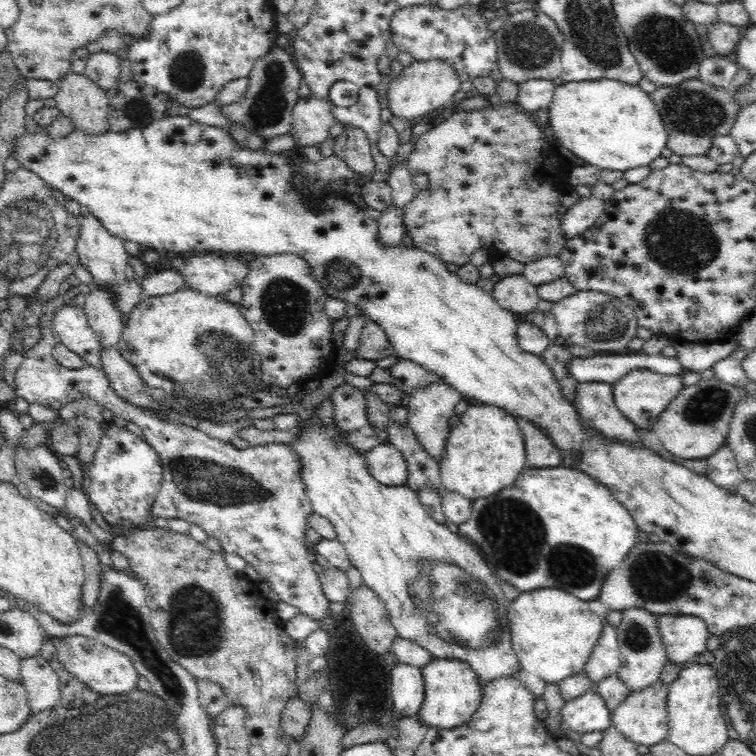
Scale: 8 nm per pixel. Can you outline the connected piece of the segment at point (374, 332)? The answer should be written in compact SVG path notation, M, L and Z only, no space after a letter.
M367 319L361 330L359 346L356 350L357 356L364 360L376 361L395 355L394 347L386 338L386 333L378 327L378 323L370 319Z

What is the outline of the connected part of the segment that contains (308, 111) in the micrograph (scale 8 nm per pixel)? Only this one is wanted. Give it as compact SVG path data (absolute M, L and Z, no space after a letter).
M308 96L302 97L293 110L290 134L295 138L296 148L319 146L330 136L330 128L336 122L330 110L331 101Z

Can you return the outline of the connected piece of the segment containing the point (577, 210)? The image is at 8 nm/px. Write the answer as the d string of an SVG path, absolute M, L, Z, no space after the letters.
M581 198L568 210L562 211L560 218L560 231L564 239L570 240L582 231L588 230L604 210L603 200L595 198Z

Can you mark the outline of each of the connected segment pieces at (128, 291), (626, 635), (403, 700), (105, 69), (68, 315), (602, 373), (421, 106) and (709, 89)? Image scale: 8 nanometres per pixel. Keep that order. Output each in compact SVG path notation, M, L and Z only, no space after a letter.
M84 208L84 214L78 221L78 238L74 244L74 252L78 260L86 266L93 276L95 286L106 286L111 292L115 292L116 304L121 312L123 322L126 322L132 308L142 299L142 287L134 283L134 270L128 265L129 254L124 249L122 239L110 234L104 225L91 212Z
M629 608L621 612L621 623L616 627L619 649L621 652L621 664L618 679L628 687L628 692L633 693L649 687L660 680L660 675L666 664L666 651L660 641L658 625L654 613L646 609Z
M399 663L391 667L394 711L404 718L417 716L425 701L422 669Z
M100 50L84 60L85 75L100 89L110 93L117 85L121 68L119 59L113 54Z
M64 305L56 313L53 323L59 340L66 348L80 356L86 364L100 369L101 344L82 307Z
M599 354L593 357L574 357L569 364L570 374L579 382L614 384L631 370L644 369L661 375L681 375L681 362L663 354Z
M428 60L428 62L414 62L404 72L389 82L386 94L388 101L387 109L392 116L410 120L429 115L430 112L436 111L440 106L449 104L452 95L458 92L460 88L460 79L456 72L440 60Z
M690 79L674 86L657 87L650 94L662 117L666 131L666 148L678 156L700 156L710 148L712 139L728 135L738 113L731 90L706 85Z

